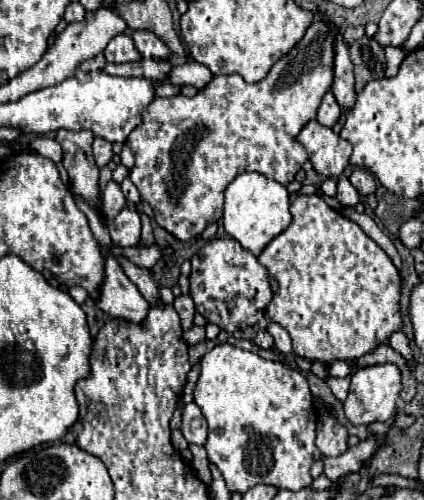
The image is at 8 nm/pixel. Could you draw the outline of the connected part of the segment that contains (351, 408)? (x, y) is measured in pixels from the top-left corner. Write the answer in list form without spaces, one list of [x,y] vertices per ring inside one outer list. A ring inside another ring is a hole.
[[[377,364],[357,370],[351,376],[351,388],[349,396],[343,404],[345,416],[351,424],[373,424],[373,422],[391,422],[395,418],[395,406],[401,392],[401,372],[395,364]]]

